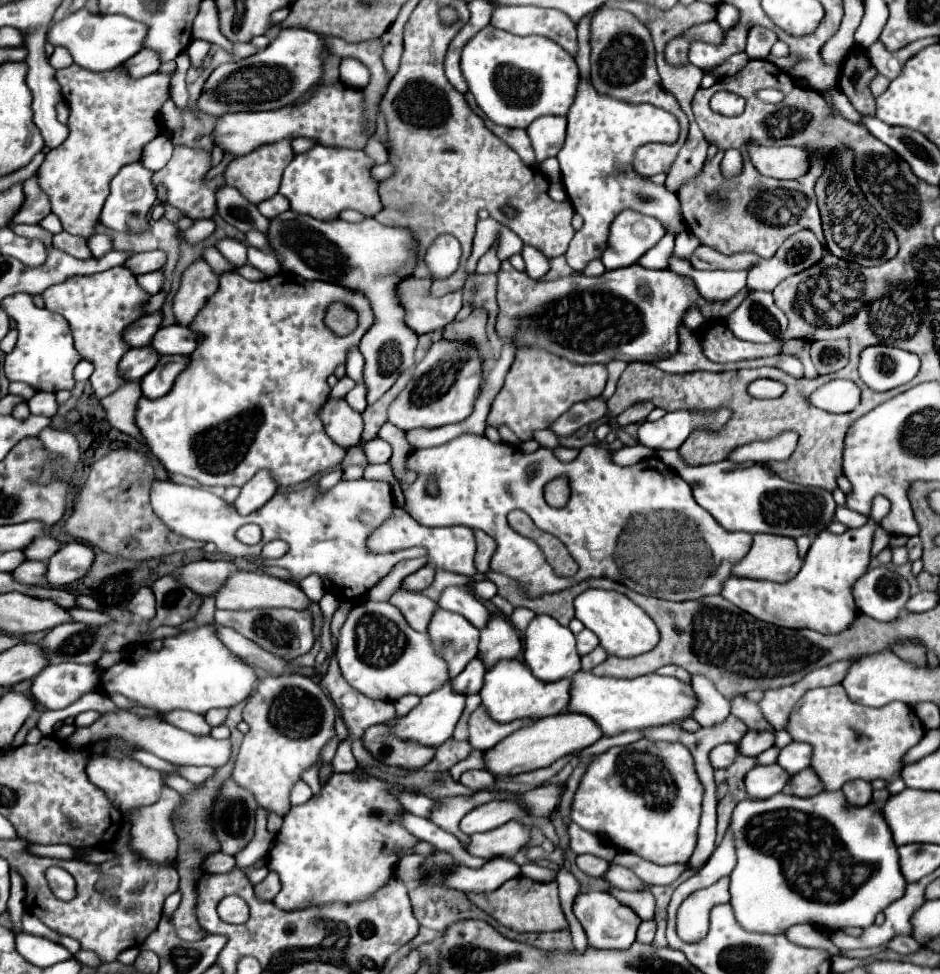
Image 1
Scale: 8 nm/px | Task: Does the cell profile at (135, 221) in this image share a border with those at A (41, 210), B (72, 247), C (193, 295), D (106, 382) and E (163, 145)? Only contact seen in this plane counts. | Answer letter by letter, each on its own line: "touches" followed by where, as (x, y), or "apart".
A: apart
B: apart
C: apart
D: apart
E: touches (146, 167)

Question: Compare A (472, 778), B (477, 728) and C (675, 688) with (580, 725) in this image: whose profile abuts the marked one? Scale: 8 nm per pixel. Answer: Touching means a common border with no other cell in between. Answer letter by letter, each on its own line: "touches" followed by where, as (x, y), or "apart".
A: touches (490, 772)
B: touches (506, 737)
C: touches (588, 718)

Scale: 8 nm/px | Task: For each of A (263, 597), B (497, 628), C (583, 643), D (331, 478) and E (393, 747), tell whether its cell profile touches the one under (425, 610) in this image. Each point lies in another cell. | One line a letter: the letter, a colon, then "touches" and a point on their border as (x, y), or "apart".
A: apart
B: apart
C: apart
D: apart
E: apart

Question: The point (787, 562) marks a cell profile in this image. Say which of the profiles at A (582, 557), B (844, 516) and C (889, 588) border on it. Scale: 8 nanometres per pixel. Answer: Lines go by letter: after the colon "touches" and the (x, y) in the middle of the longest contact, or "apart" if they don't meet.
A: touches (743, 556)
B: apart
C: apart

